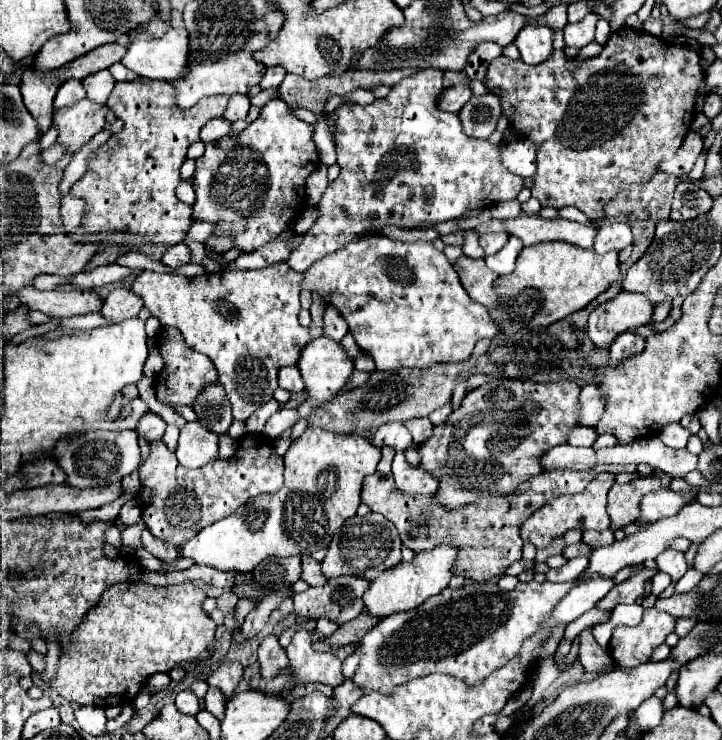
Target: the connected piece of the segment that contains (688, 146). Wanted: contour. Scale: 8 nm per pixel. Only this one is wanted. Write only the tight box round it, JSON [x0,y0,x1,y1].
[657,131,703,179]

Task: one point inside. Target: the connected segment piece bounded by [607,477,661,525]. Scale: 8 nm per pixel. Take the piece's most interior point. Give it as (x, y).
(623, 499)

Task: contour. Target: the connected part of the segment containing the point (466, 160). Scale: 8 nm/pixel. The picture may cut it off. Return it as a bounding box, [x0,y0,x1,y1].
[287,69,523,273]

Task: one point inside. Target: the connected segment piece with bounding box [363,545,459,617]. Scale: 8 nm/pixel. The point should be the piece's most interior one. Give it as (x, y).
(400, 588)

